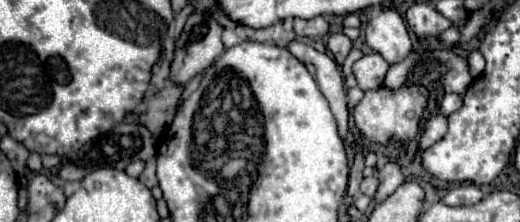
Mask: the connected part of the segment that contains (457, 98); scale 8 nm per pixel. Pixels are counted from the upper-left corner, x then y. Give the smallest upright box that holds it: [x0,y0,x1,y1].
[440,94,462,116]

